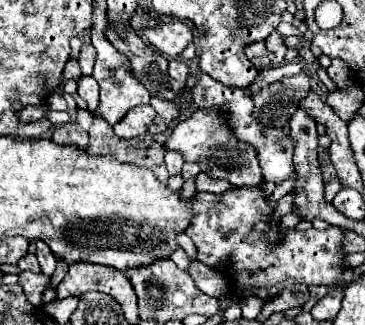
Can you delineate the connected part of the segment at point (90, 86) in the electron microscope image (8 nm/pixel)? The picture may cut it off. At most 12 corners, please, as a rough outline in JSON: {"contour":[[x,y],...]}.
{"contour":[[82,77],[78,95],[94,113],[98,105],[98,85],[92,77]]}

